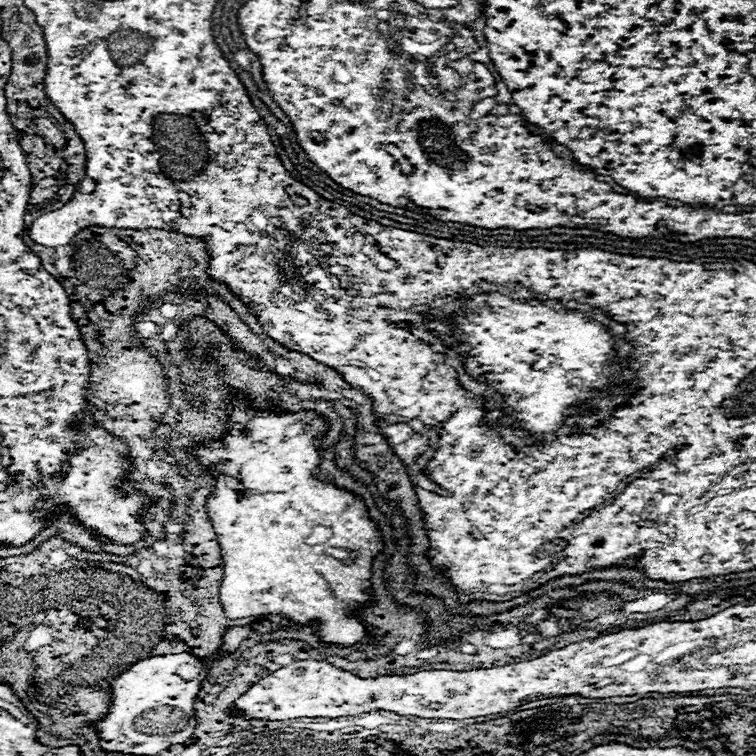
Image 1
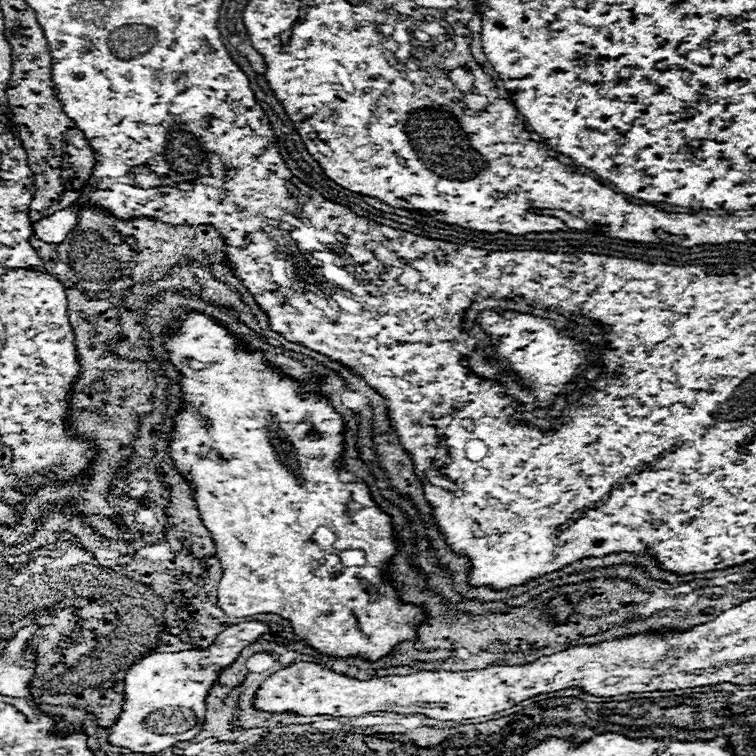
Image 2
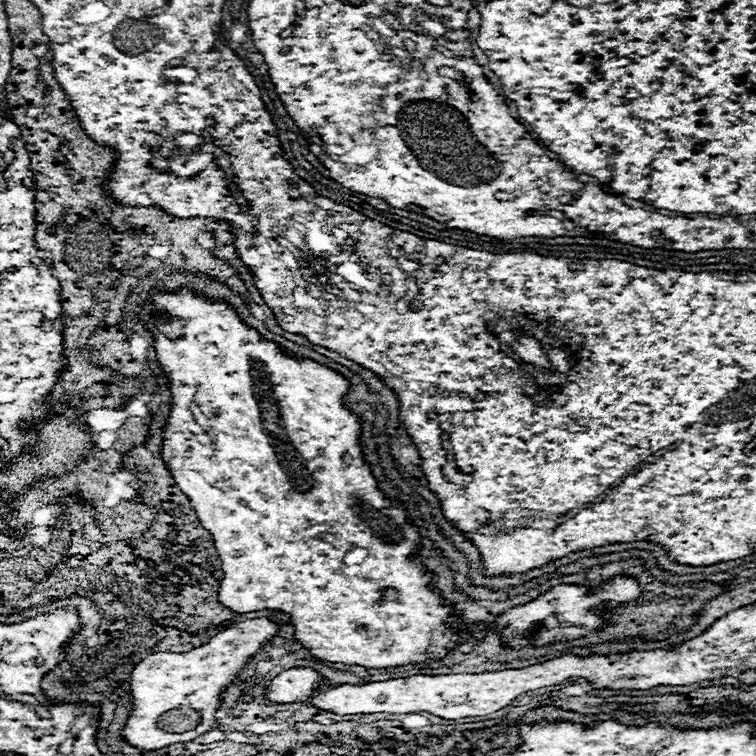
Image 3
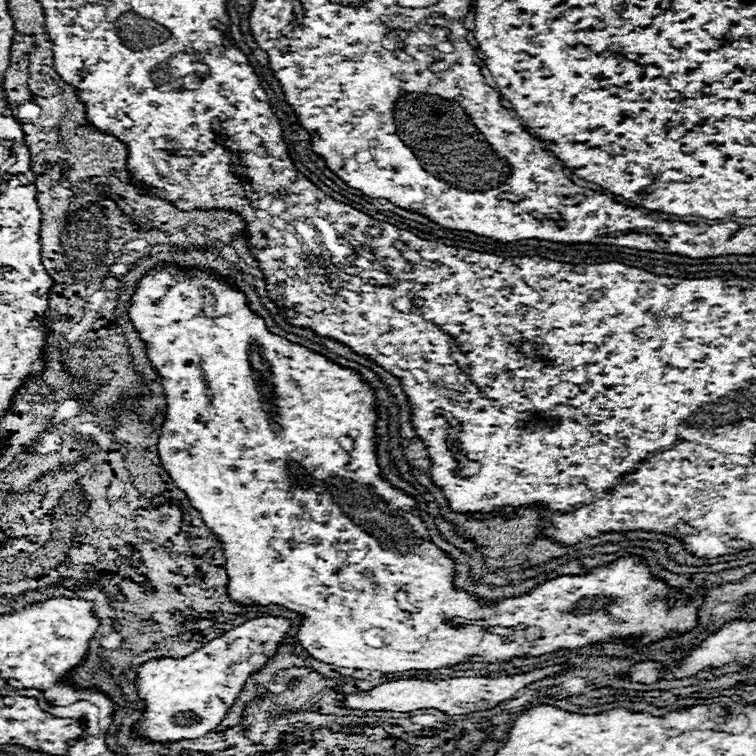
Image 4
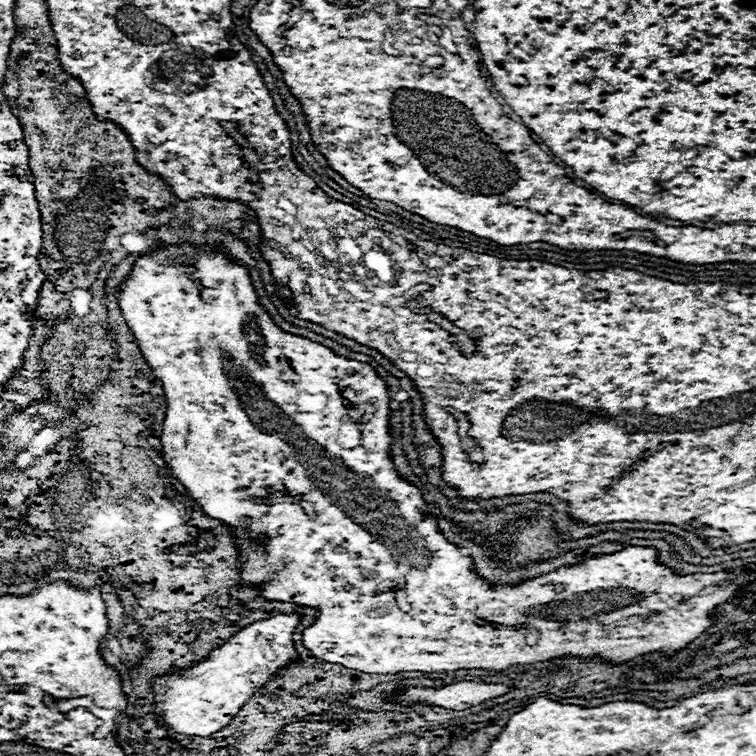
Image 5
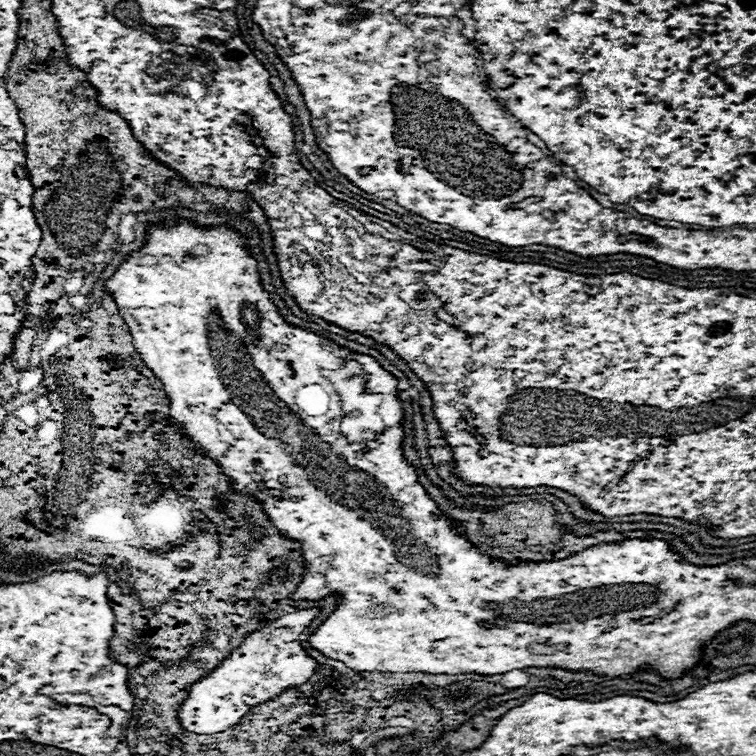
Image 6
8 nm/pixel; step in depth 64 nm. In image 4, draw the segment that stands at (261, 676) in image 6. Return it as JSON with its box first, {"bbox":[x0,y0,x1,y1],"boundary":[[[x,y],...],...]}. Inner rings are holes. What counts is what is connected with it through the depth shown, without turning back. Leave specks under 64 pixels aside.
{"bbox":[132,616,290,744],"boundary":[[[262,616],[252,618],[222,636],[214,638],[200,650],[188,654],[186,658],[154,658],[140,666],[138,678],[136,678],[136,690],[138,696],[144,700],[144,714],[134,724],[132,734],[142,736],[160,744],[166,742],[178,742],[178,740],[194,740],[208,732],[214,732],[216,726],[226,716],[226,710],[236,700],[238,692],[242,690],[242,684],[246,678],[258,670],[268,656],[276,654],[276,646],[284,638],[284,634],[290,628],[288,618],[274,618],[274,616]],[[178,662],[178,674],[168,674],[166,666]],[[182,662],[182,664],[180,664]],[[196,662],[196,664],[190,664]],[[178,676],[178,678],[176,678]],[[166,712],[172,712],[168,716]],[[182,712],[194,712],[194,720],[188,726],[176,726],[174,716]]]}

